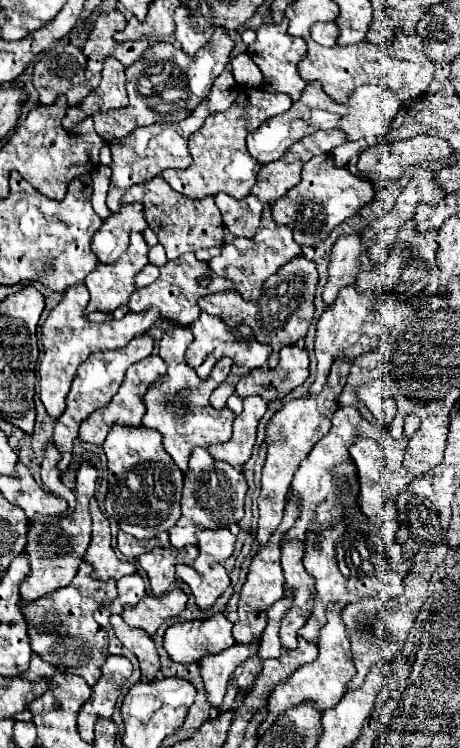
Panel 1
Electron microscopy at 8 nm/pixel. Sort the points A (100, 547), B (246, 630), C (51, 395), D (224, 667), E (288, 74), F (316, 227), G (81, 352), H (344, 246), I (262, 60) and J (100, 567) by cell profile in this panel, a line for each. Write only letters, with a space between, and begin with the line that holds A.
A J
B
C G
D
E I
F
H

